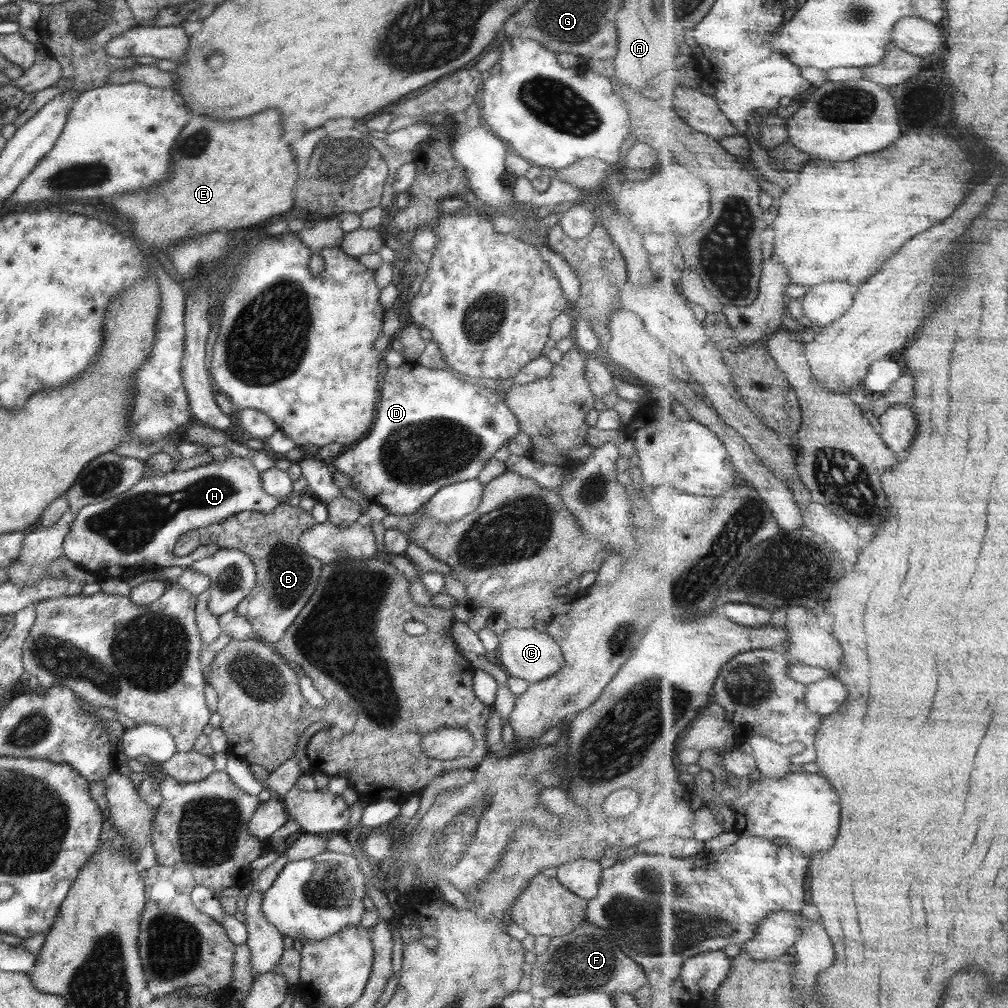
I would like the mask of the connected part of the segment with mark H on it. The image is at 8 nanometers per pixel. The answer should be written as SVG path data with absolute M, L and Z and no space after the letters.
M227 456L223 462L211 461L185 471L171 470L167 474L151 474L139 479L130 490L80 508L73 517L68 533L62 542L62 554L81 569L89 572L101 570L105 578L128 580L138 570L151 570L157 567L180 566L187 568L192 562L210 556L219 547L216 544L197 546L183 556L175 556L173 550L179 536L191 529L211 524L221 524L241 511L259 512L269 515L278 506L277 499L269 496L260 481L260 472L255 470L249 458Z

